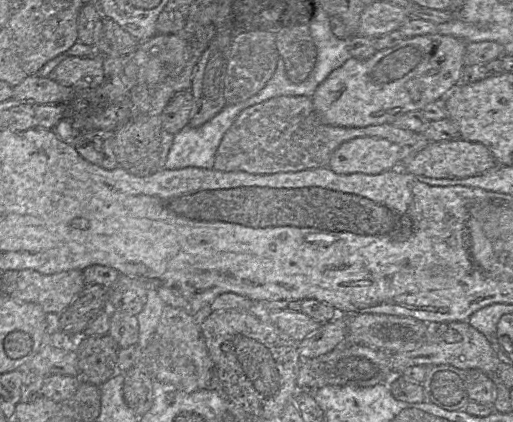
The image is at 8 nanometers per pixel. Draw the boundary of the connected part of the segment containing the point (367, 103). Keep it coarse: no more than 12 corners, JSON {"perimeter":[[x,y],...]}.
{"perimeter":[[466,42],[351,57],[311,97],[331,126],[392,122],[459,83]]}

